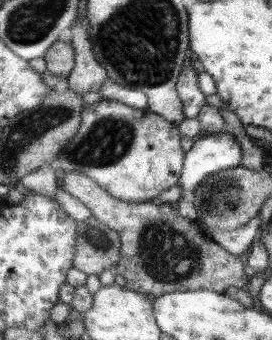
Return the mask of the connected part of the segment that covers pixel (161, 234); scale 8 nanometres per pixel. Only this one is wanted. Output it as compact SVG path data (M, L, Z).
M77 172L64 174L59 189L78 199L99 223L119 233L121 258L118 264L112 267L112 273L124 278L125 288L129 291L154 299L176 291L209 290L225 294L228 287L244 289L244 285L248 283L250 277L244 275L244 263L240 261L240 257L234 257L231 252L220 247L195 221L180 216L171 205L153 204L151 201L143 203L120 201L108 195L92 179Z

